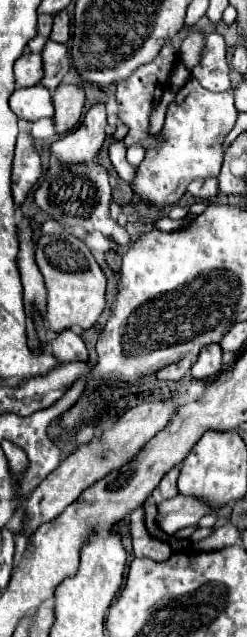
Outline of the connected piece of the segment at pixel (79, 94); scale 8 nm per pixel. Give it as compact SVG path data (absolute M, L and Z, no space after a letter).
M60 85L54 95L52 95L52 103L54 103L54 123L56 123L56 133L64 135L68 133L80 119L84 103L86 103L86 93L80 85Z

